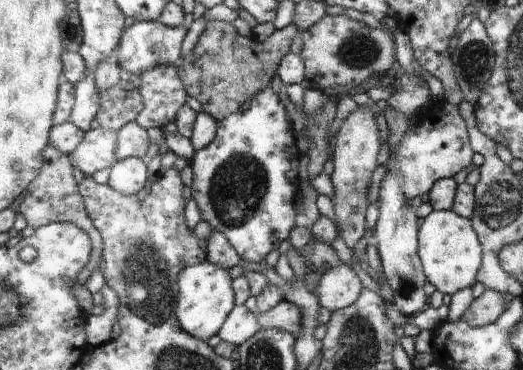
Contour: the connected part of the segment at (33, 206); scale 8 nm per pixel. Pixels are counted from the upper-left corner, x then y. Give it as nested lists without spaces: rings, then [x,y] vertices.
[[[51,143],[49,149],[45,151],[45,167],[43,167],[41,175],[37,177],[37,181],[31,185],[29,195],[19,205],[19,211],[27,217],[31,229],[41,229],[41,227],[47,227],[51,223],[75,223],[75,225],[79,225],[81,229],[85,229],[91,235],[91,239],[93,239],[93,259],[85,267],[85,271],[81,271],[81,275],[79,275],[79,283],[85,287],[89,277],[91,277],[91,273],[103,261],[103,253],[105,253],[105,243],[103,241],[105,239],[103,239],[101,231],[95,227],[93,219],[89,217],[89,211],[87,211],[87,205],[85,205],[85,197],[81,195],[81,185],[73,177],[73,169],[75,169],[73,157],[69,157],[57,145]]]

